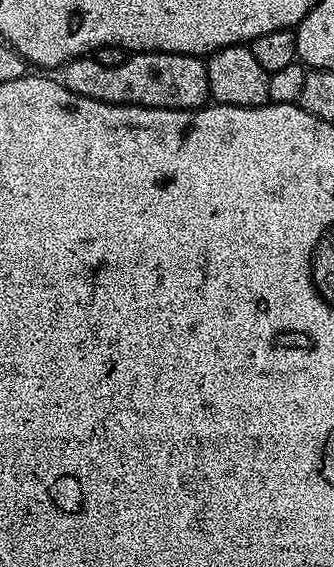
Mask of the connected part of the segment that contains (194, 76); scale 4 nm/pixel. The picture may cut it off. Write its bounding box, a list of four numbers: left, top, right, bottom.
[61,52,211,110]

